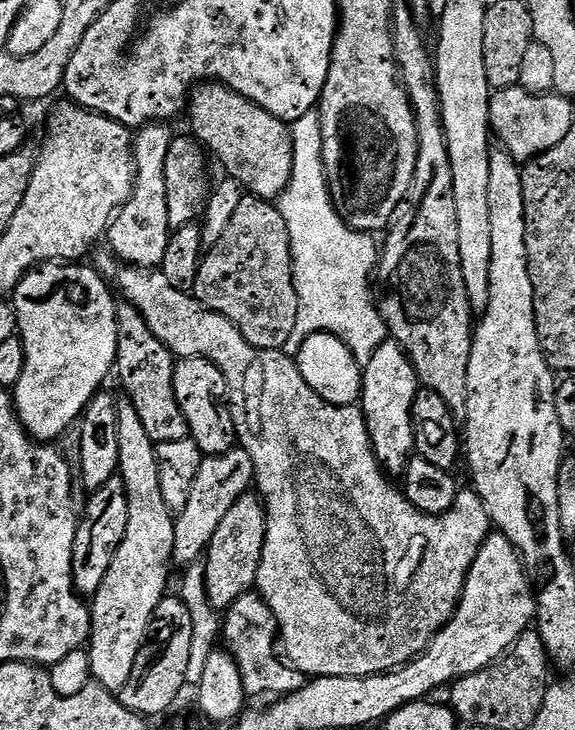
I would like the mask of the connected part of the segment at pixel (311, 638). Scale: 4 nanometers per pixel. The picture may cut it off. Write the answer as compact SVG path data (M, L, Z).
M105 250L105 252L97 251L95 253L96 261L94 261L94 267L101 276L105 278L113 278L116 276L115 287L118 289L120 287L121 297L126 298L127 303L132 304L135 308L139 310L144 318L146 318L147 325L150 326L150 330L154 330L154 334L159 340L167 346L173 352L173 355L178 358L187 358L189 356L200 356L203 360L213 360L221 370L224 372L224 377L228 379L228 391L230 393L230 407L232 410L232 417L234 418L234 426L236 427L236 439L238 441L239 447L242 447L250 454L250 458L254 462L254 474L256 475L254 484L258 489L258 495L261 500L264 501L264 509L268 515L268 522L266 528L266 546L262 552L262 562L258 568L258 578L256 579L255 591L262 597L270 606L270 610L276 618L276 626L278 629L278 640L282 645L283 653L287 656L287 659L291 662L292 666L297 672L303 672L305 677L315 678L318 676L380 676L383 672L392 672L395 668L400 668L404 664L409 664L411 660L417 660L418 657L423 656L427 652L428 647L431 646L432 640L435 639L436 635L444 629L446 625L451 622L453 616L456 615L456 607L460 604L460 599L464 594L464 584L467 581L470 570L474 566L474 560L478 558L478 552L482 550L482 546L488 541L490 533L493 531L494 525L492 519L488 517L488 511L486 506L482 502L482 498L475 490L464 490L457 491L456 501L454 506L448 512L443 512L440 516L431 516L426 514L422 510L418 510L411 502L408 501L408 497L404 495L403 491L399 487L396 488L391 484L390 476L384 471L380 459L376 457L375 450L372 449L372 439L368 433L368 426L366 418L364 417L363 411L359 407L347 404L346 406L334 406L330 402L326 402L318 394L314 394L314 390L310 390L310 386L306 386L306 378L302 378L300 373L300 368L297 366L295 359L290 355L285 354L280 350L273 350L270 348L256 348L249 340L240 333L238 326L234 326L234 322L230 322L230 318L226 318L222 314L218 314L214 310L210 310L205 304L200 303L196 299L195 295L178 290L174 286L170 286L169 279L166 278L166 274L159 270L149 271L147 268L138 268L135 266L122 266L121 261L118 259L115 252L111 250Z

